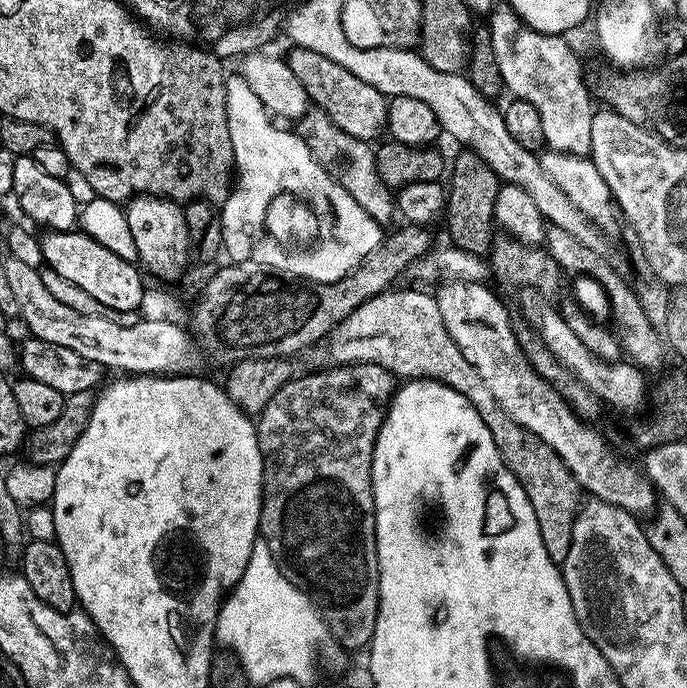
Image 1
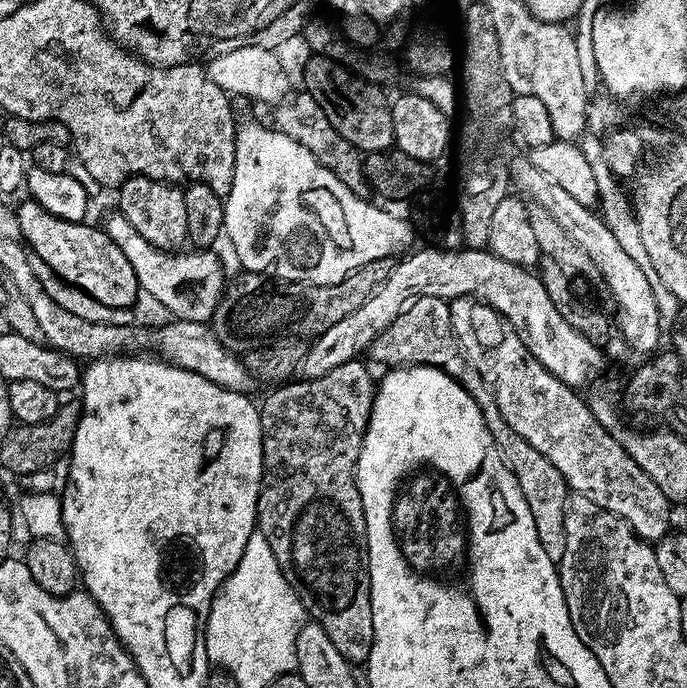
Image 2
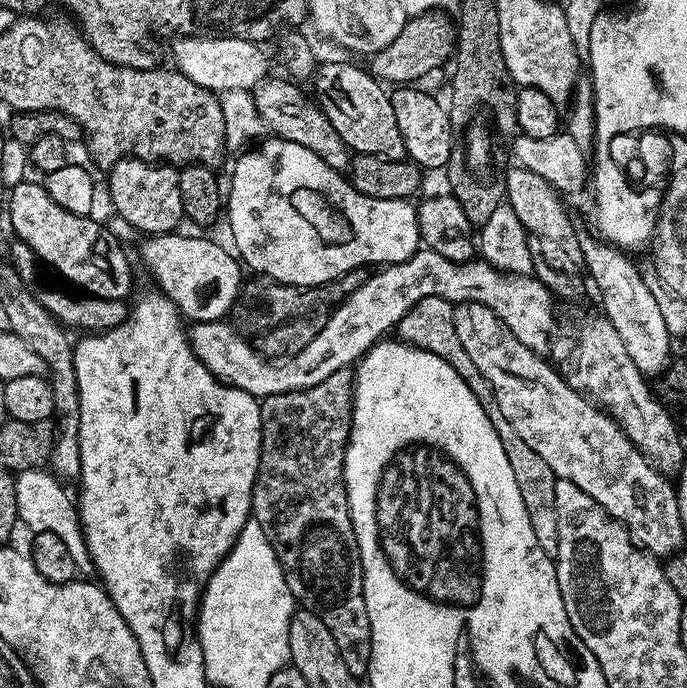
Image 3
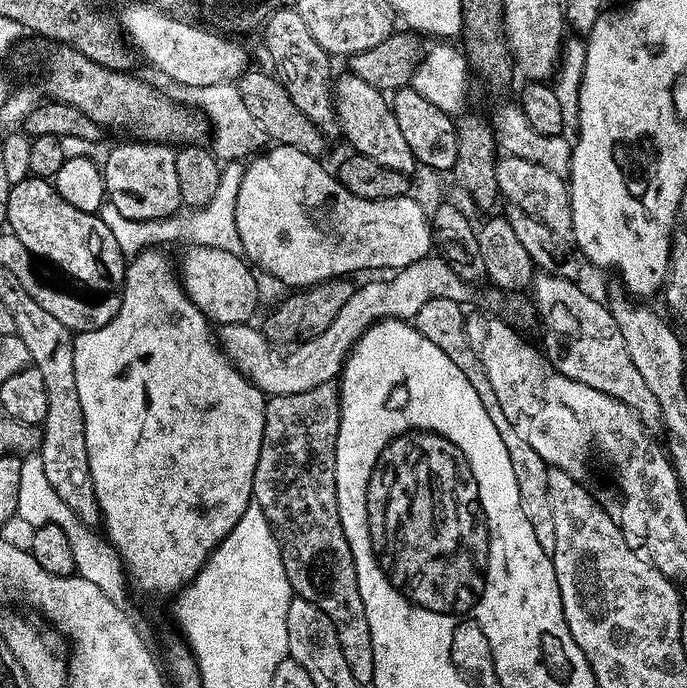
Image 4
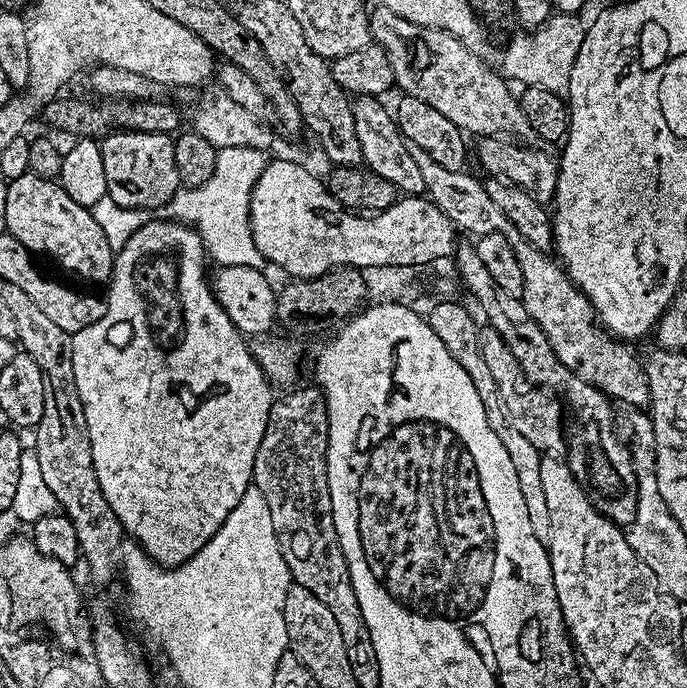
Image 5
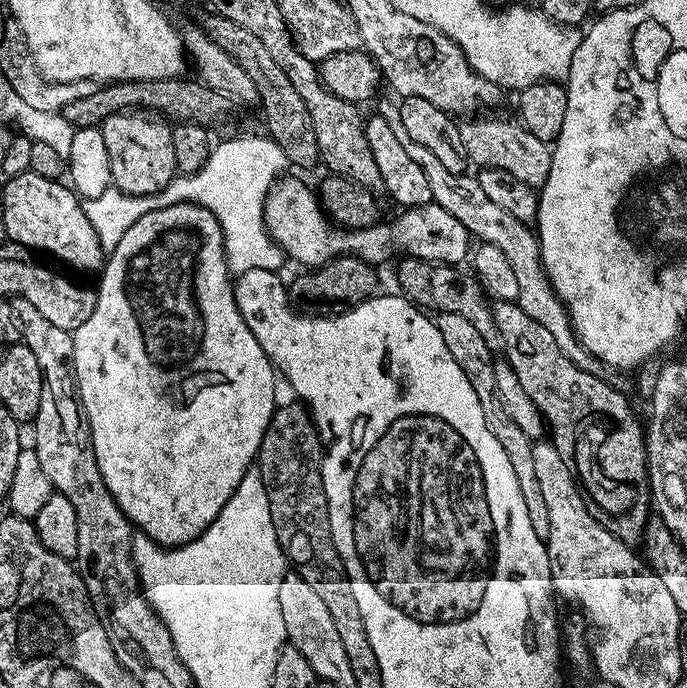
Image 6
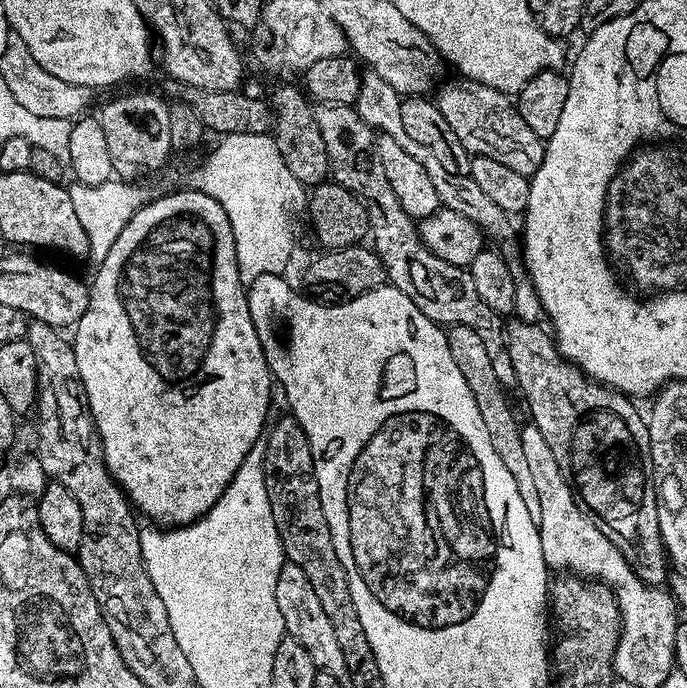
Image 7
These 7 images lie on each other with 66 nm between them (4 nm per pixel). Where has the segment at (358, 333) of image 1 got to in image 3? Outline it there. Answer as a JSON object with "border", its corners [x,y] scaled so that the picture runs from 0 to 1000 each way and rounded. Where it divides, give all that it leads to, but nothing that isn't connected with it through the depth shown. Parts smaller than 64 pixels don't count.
{"border":[[[614,433],[598,451],[582,464],[579,472],[579,488],[590,500],[600,501],[601,506],[613,506],[622,512],[638,515],[690,567],[696,584],[705,587],[705,594],[710,603],[710,612],[719,619],[723,637],[731,642],[731,654],[737,654],[737,666],[742,666],[742,679],[748,682],[748,701],[754,701],[754,718],[760,718],[760,731],[766,734],[766,747],[771,747],[771,765],[777,770],[777,782],[783,782],[783,794],[795,799],[795,805],[808,810],[809,805],[809,737],[806,735],[806,706],[809,698],[803,690],[801,677],[789,672],[785,660],[777,660],[760,637],[754,637],[754,625],[737,613],[731,596],[725,596],[721,581],[713,578],[713,565],[707,549],[690,532],[690,525],[684,522],[684,515],[678,515],[678,507],[672,504],[672,497],[667,497],[667,480],[661,480],[661,445],[652,436],[643,433]]]}

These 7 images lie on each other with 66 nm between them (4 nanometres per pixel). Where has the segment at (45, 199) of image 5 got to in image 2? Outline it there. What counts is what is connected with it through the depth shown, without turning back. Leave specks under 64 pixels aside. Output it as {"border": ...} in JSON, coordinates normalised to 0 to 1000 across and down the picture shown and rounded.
{"border":[[[35,288],[22,307],[26,328],[31,330],[33,353],[44,362],[45,371],[61,375],[61,381],[67,381],[67,387],[73,387],[73,392],[83,395],[98,413],[106,413],[111,419],[125,422],[125,427],[143,433],[143,439],[154,439],[154,445],[192,448],[197,443],[198,430],[202,432],[205,423],[201,404],[195,398],[195,387],[189,387],[183,369],[178,369],[178,363],[166,358],[166,352],[151,337],[150,330],[132,331],[128,323],[115,326],[96,323],[96,317],[84,317],[61,305],[61,299],[55,299],[55,294],[45,288]]]}

